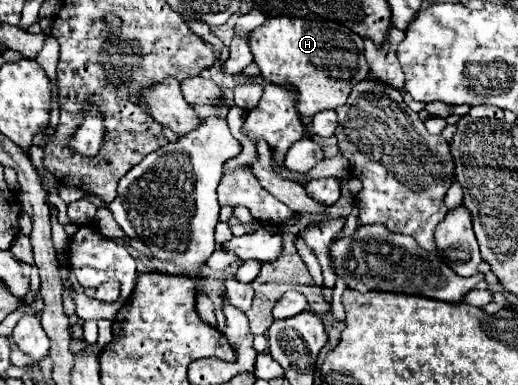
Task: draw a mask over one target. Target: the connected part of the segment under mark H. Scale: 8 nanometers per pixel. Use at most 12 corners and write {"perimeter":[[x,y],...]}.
{"perimeter":[[275,16],[249,44],[265,82],[315,116],[369,74],[363,38]]}

